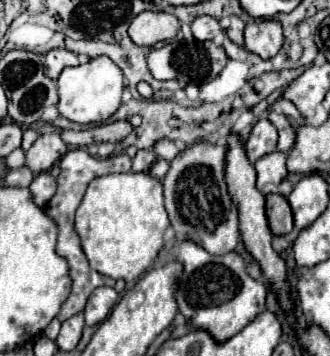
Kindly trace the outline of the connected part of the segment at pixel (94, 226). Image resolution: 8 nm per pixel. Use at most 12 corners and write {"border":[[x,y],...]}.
{"border":[[96,177],[76,211],[90,267],[134,281],[164,245],[162,183]]}

